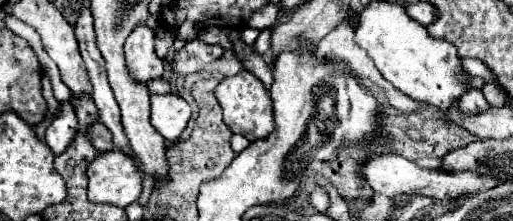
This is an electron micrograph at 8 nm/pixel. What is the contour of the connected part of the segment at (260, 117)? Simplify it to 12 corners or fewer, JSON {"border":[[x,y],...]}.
{"border":[[242,70],[214,94],[232,134],[250,142],[274,130],[264,84]]}

